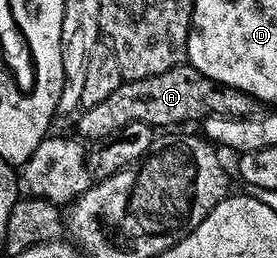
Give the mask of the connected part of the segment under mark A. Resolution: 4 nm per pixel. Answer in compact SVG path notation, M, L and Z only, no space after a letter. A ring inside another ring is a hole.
M182 64L171 68L167 72L149 74L143 80L122 81L121 86L115 88L115 92L111 92L111 96L107 96L107 100L103 100L103 104L95 104L95 108L84 111L80 118L82 117L82 132L89 137L89 140L96 140L106 138L119 128L123 128L123 124L131 124L132 122L146 122L148 126L154 128L160 128L160 126L165 126L161 128L173 128L176 127L173 126L176 122L185 122L188 118L203 119L209 117L210 114L227 114L232 118L246 118L258 113L258 110L257 99L252 98L247 92L224 86L218 82L212 82L210 78L203 77L193 66Z

